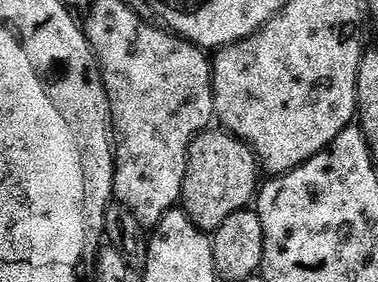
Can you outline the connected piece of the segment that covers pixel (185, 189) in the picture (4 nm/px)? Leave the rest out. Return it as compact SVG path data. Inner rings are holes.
M210 128L195 137L188 146L185 172L192 180L184 180L181 188L182 210L201 231L212 233L233 212L243 211L258 190L258 161L252 149L232 133ZM200 180L200 188L192 188Z

